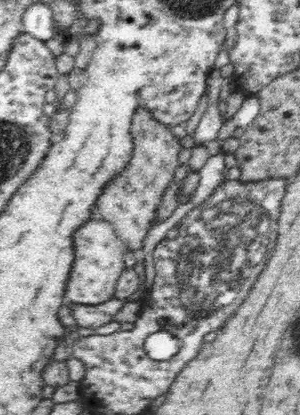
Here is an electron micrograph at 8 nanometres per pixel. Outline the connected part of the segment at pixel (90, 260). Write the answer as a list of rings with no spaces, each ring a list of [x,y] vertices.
[[[91,217],[91,221],[79,227],[75,235],[75,263],[67,283],[67,299],[83,305],[99,305],[112,300],[117,281],[126,269],[123,262],[126,250],[127,247],[115,233],[111,223],[97,221],[97,218]]]

